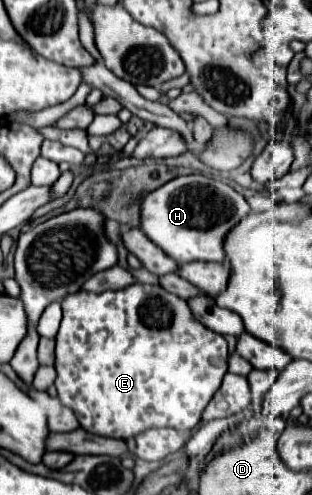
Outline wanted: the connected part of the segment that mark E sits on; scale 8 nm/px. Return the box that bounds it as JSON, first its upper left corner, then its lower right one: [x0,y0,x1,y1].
[55,283,229,439]

